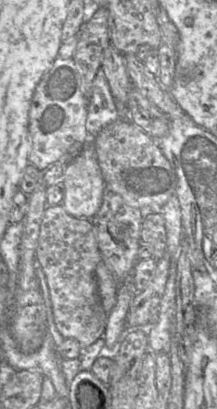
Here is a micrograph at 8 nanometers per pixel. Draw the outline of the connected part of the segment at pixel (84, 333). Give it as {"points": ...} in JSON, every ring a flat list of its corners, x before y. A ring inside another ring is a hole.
{"points":[[62,205,47,206,40,226,36,260,46,276,57,330,64,339,77,340,85,350,103,336,108,318,101,305,95,278,102,255,91,220,71,216]]}

